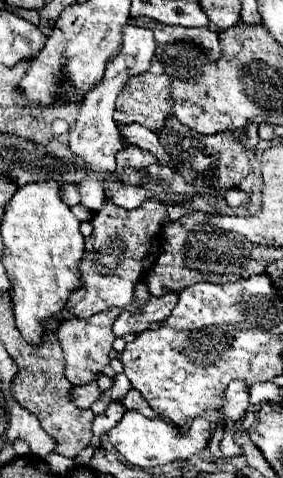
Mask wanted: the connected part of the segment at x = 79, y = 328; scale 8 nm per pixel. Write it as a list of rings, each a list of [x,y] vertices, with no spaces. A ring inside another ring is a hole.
[[[117,308],[99,312],[97,316],[91,316],[89,320],[81,320],[81,318],[67,318],[61,322],[57,336],[59,336],[59,344],[63,348],[63,356],[65,356],[65,376],[73,386],[81,386],[87,384],[89,380],[93,380],[107,364],[109,364],[109,354],[111,354],[111,346],[113,346],[113,320],[119,316]]]

